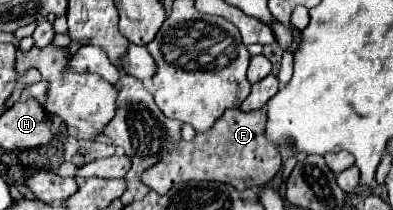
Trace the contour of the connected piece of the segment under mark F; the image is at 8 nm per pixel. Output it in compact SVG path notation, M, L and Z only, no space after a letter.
M228 108L228 110L224 110L224 114L214 122L214 126L208 132L196 134L196 138L192 142L180 140L176 150L172 150L172 154L168 154L168 158L164 158L164 162L158 162L156 166L148 168L140 178L148 188L152 188L158 194L166 194L174 184L188 182L188 180L224 182L224 184L232 184L236 190L244 190L250 186L260 186L260 182L270 182L276 176L276 172L280 170L280 166L282 166L282 158L280 158L278 148L272 146L272 142L268 142L264 138L264 110L242 112L240 108Z

